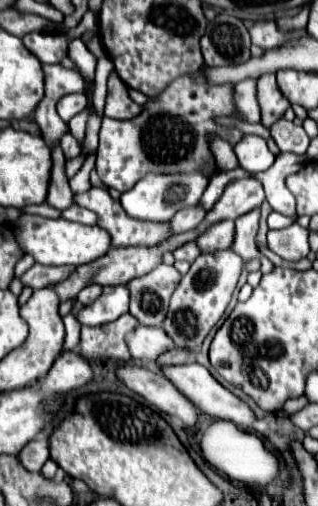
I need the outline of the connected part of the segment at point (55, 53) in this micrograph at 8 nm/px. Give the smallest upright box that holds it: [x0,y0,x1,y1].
[23,33,67,63]

